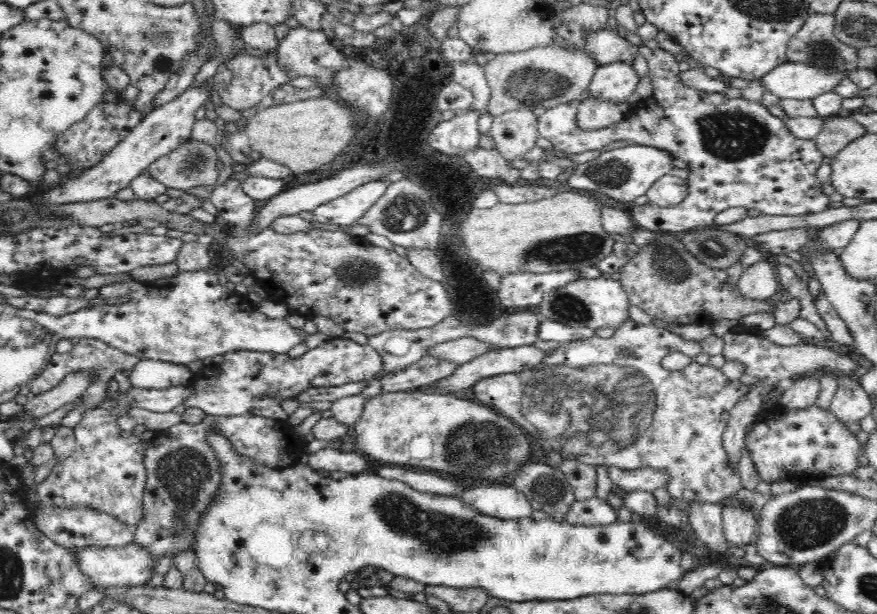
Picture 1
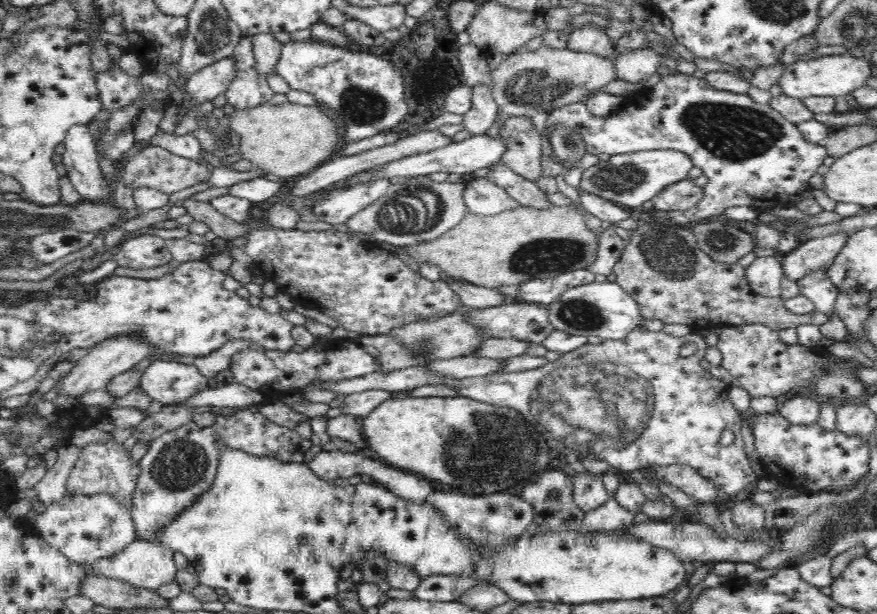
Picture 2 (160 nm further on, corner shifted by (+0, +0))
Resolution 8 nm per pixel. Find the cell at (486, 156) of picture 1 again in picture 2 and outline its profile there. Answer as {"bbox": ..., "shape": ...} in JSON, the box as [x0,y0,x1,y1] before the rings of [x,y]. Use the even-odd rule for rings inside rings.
{"bbox":[487,162,552,209],"shape":[[[496,162],[487,178],[502,190],[505,190],[520,205],[545,209],[552,205],[548,195],[534,182],[516,174],[504,162]]]}

